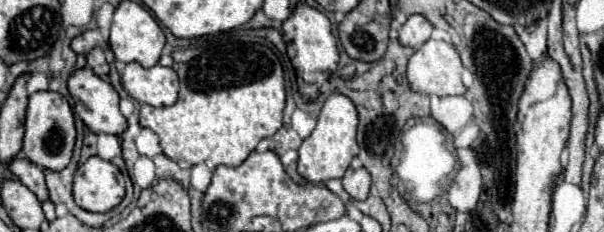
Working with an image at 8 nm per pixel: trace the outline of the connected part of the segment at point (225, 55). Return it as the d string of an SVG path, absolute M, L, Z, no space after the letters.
M219 41L215 47L207 49L199 57L183 63L177 71L181 81L179 99L171 107L141 107L141 125L153 129L159 135L163 153L173 161L185 161L189 165L205 163L209 169L219 165L237 167L241 165L257 143L265 137L277 133L283 125L283 107L285 107L285 79L283 67L277 55L261 43L241 43L241 41Z

